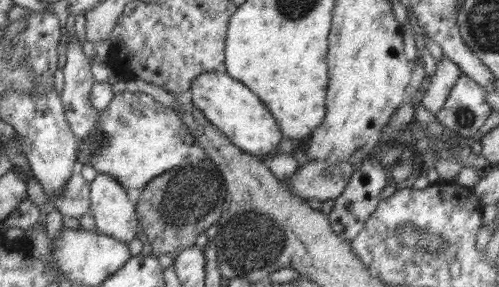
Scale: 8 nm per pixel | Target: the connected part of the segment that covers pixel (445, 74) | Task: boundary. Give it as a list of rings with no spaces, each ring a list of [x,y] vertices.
[[[443,56],[441,61],[436,64],[435,74],[433,74],[420,104],[436,116],[443,109],[443,104],[462,73],[458,64]]]

